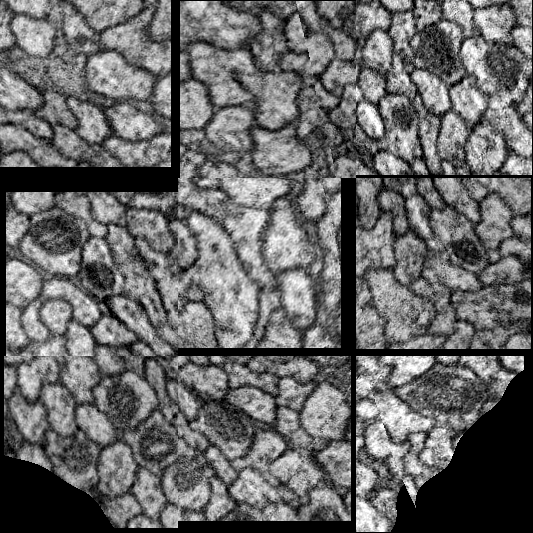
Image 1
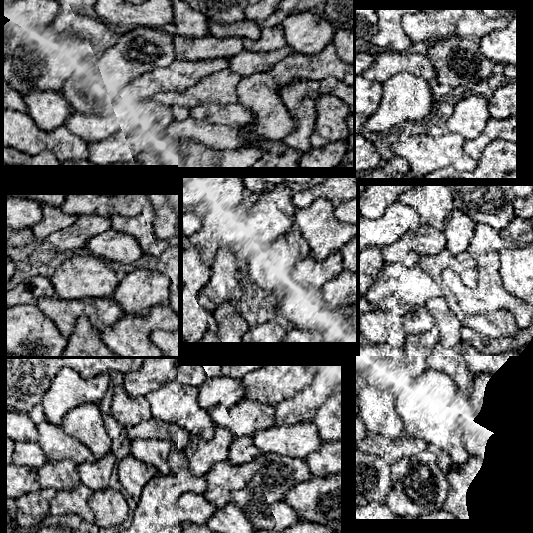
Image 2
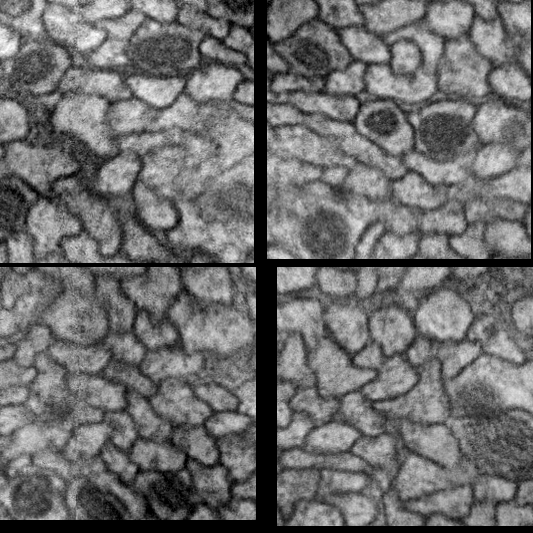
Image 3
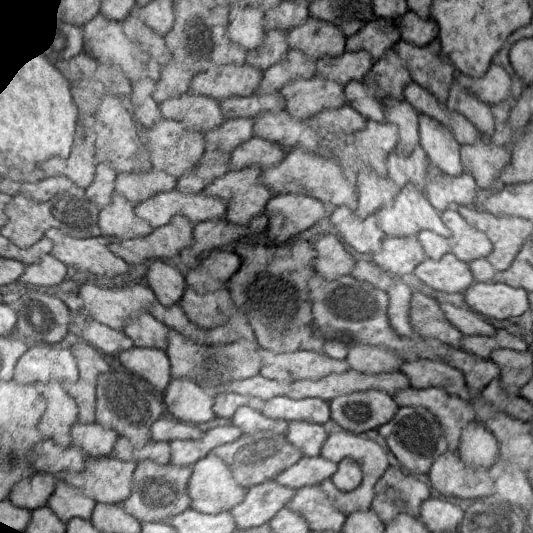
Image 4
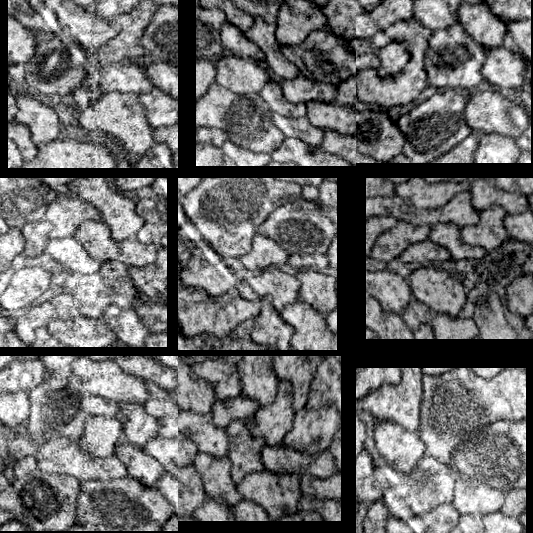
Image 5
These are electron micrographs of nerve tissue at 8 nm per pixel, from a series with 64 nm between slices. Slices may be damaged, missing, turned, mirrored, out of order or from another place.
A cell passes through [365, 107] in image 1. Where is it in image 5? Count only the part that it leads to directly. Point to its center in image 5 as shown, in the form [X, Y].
[224, 377]

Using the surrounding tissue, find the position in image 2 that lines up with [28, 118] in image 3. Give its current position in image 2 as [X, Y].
[452, 110]

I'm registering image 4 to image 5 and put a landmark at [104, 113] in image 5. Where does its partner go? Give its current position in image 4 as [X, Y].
[102, 303]

